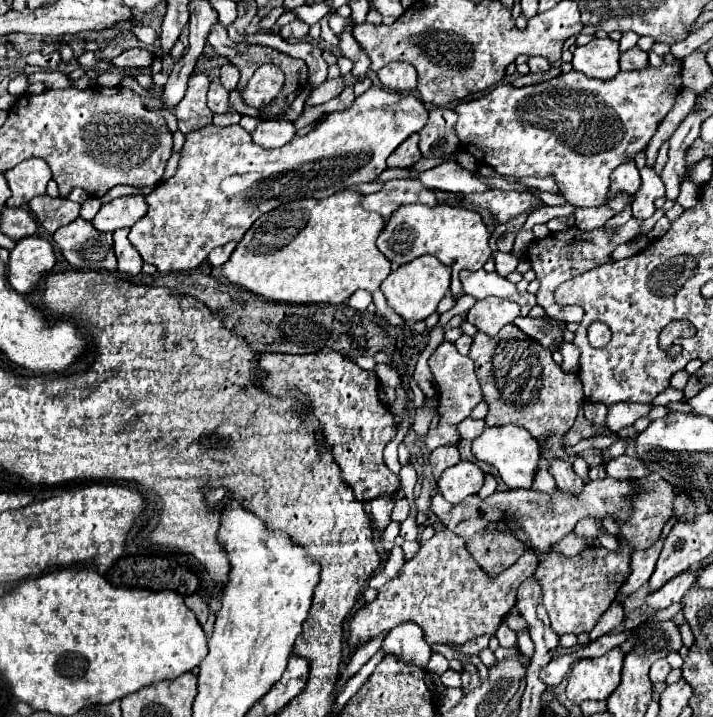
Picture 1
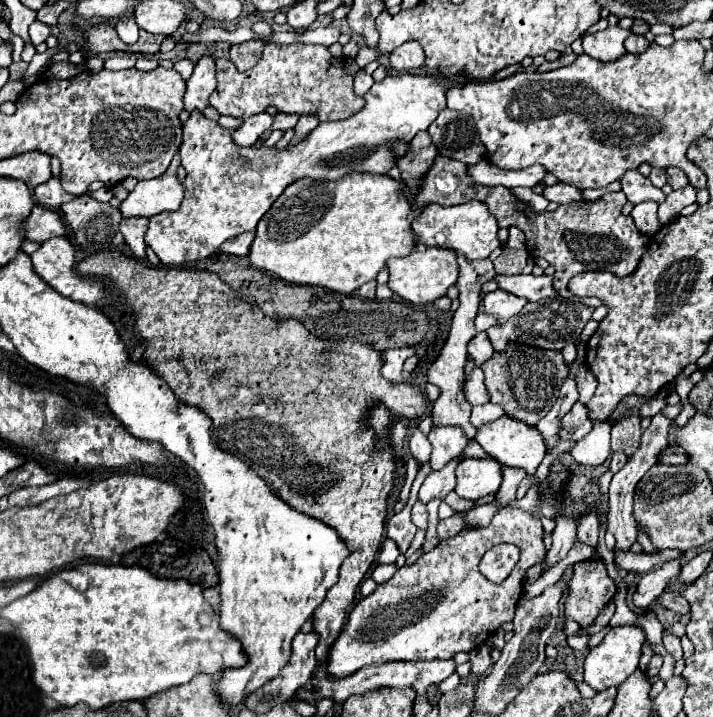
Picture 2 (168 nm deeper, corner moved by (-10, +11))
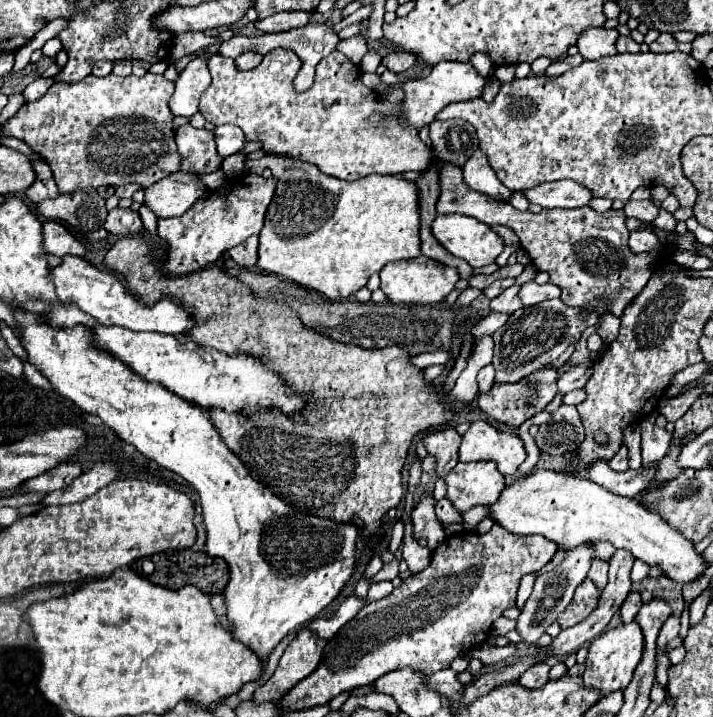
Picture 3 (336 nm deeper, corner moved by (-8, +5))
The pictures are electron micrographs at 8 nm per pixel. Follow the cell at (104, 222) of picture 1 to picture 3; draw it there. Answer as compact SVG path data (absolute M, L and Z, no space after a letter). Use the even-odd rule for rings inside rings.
M176 172L162 178L162 182L146 188L146 206L158 218L182 216L204 194L206 186L198 178L198 174Z

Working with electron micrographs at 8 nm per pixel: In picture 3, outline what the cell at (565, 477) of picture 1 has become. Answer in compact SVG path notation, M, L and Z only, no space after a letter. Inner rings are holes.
M594 560L594 562L592 562L592 568L590 568L590 572L588 572L588 578L590 578L594 584L598 584L598 588L602 590L602 588L606 586L606 582L608 582L608 564L602 562L602 560Z

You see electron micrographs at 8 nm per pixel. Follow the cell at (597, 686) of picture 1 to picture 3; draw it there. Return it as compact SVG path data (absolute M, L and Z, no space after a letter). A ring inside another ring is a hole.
M636 622L620 624L616 628L606 630L602 636L592 640L592 644L588 646L586 672L584 672L586 686L600 690L602 696L608 696L610 692L616 692L616 690L624 690L630 684L632 672L638 666L642 652L644 652L644 638Z

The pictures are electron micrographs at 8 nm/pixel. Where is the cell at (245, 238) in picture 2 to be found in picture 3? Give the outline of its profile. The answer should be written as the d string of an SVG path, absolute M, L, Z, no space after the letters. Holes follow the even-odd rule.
M250 236L246 242L228 250L232 260L244 268L254 266L258 262L258 236Z

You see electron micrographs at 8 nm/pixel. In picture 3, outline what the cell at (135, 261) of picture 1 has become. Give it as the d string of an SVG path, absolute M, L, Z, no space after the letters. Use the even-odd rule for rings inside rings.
M114 208L108 212L106 230L116 236L140 236L142 234L142 220L138 212L130 208Z

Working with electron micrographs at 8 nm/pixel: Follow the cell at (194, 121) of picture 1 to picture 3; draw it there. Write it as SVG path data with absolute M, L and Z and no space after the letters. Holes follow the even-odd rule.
M196 56L190 64L178 74L174 80L174 94L168 102L174 116L194 116L198 112L198 100L202 92L210 86L210 72L206 66L206 58Z

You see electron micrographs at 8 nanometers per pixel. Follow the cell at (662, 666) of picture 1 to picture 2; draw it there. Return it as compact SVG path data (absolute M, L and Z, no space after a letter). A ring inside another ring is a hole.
M664 632L662 642L664 642L666 652L668 652L668 654L670 654L674 660L680 660L680 658L682 658L682 646L680 646L680 638L676 638L676 636L672 636L672 634Z

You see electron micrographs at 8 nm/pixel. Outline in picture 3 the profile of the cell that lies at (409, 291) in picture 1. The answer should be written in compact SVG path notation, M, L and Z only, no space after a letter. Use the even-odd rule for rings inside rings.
M418 256L412 260L400 260L400 262L390 262L380 270L380 290L386 294L390 302L398 304L438 304L442 302L456 286L458 282L458 270L444 266L436 260L430 260L426 256Z

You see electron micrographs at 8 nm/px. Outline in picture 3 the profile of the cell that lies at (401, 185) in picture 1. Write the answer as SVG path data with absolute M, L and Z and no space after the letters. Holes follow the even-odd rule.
M444 164L440 170L440 198L436 210L438 214L466 214L488 226L502 224L512 228L534 266L548 272L550 282L562 288L560 298L568 306L584 306L596 296L606 296L612 302L610 312L620 318L624 308L642 292L656 266L650 254L630 254L626 214L622 210L598 214L586 206L582 210L542 210L538 214L528 210L520 212L504 200L494 200L492 196L472 190L464 182L462 170L454 164Z

